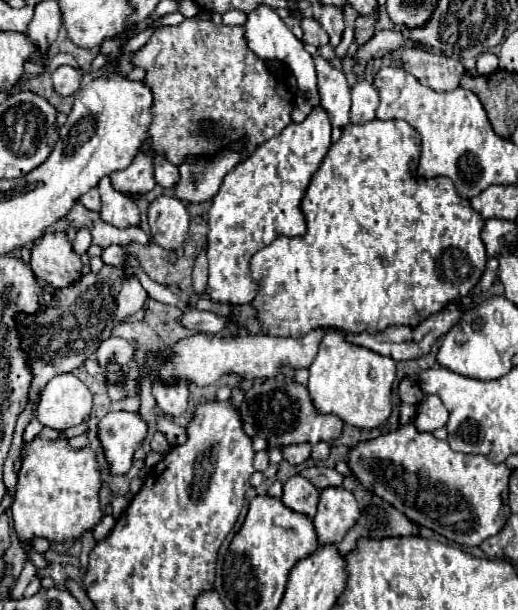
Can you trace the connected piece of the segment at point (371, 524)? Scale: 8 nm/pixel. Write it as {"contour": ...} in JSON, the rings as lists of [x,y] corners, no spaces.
{"contour":[[[373,495],[371,503],[361,513],[361,519],[349,529],[345,539],[339,543],[339,551],[347,555],[351,549],[355,549],[359,537],[385,539],[385,537],[409,537],[409,535],[419,535],[419,527],[405,513],[391,507],[377,495]]]}

